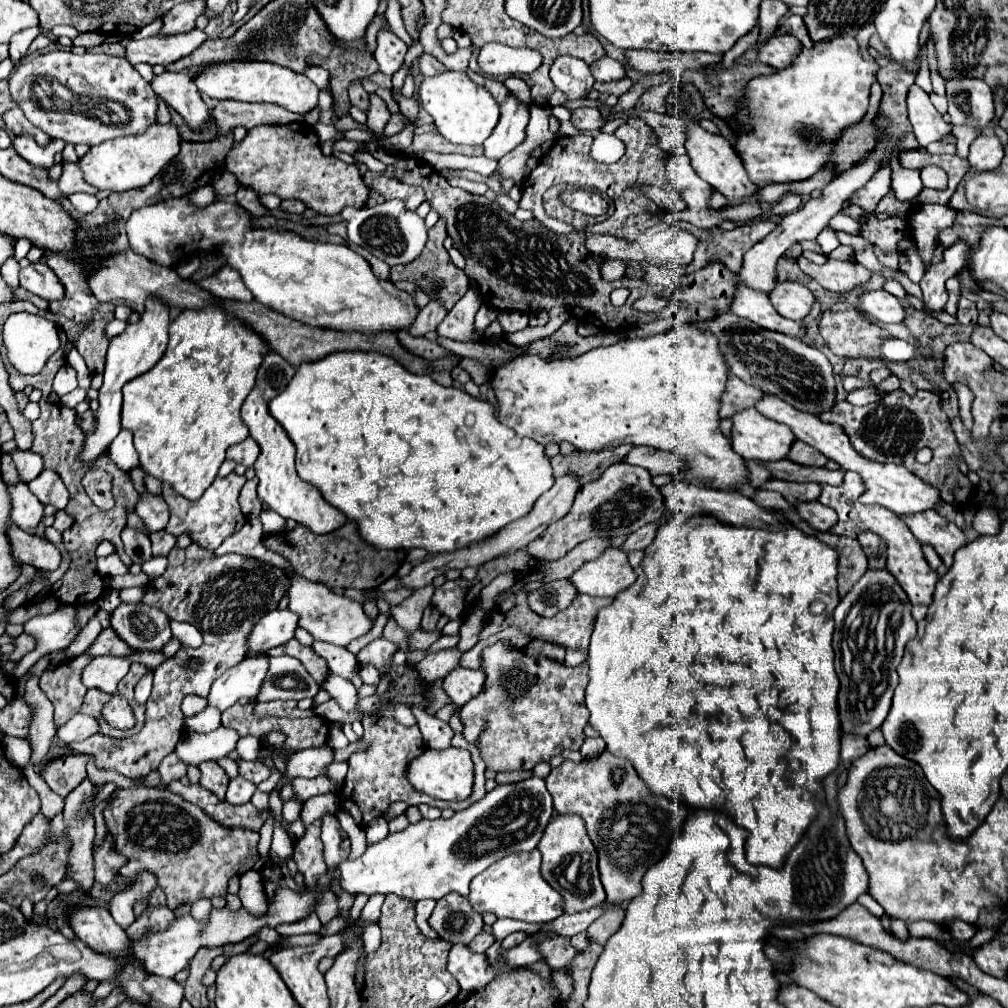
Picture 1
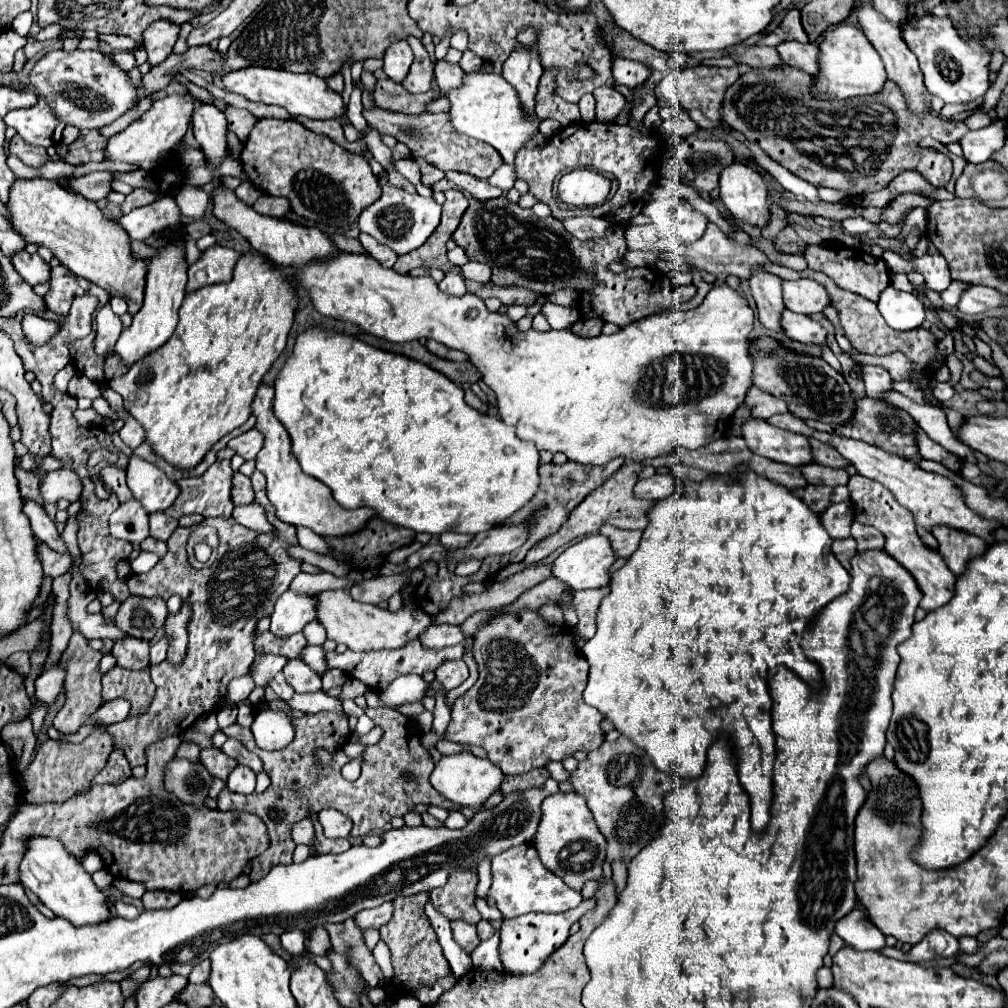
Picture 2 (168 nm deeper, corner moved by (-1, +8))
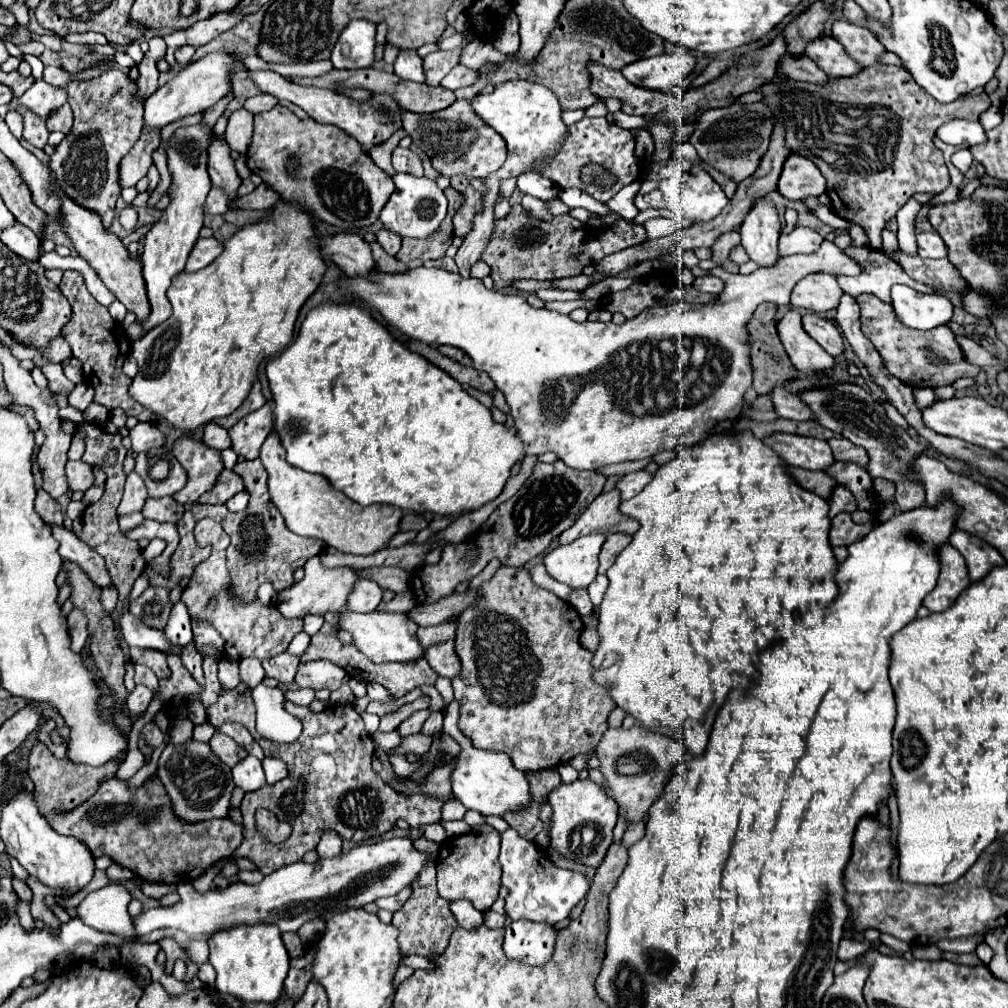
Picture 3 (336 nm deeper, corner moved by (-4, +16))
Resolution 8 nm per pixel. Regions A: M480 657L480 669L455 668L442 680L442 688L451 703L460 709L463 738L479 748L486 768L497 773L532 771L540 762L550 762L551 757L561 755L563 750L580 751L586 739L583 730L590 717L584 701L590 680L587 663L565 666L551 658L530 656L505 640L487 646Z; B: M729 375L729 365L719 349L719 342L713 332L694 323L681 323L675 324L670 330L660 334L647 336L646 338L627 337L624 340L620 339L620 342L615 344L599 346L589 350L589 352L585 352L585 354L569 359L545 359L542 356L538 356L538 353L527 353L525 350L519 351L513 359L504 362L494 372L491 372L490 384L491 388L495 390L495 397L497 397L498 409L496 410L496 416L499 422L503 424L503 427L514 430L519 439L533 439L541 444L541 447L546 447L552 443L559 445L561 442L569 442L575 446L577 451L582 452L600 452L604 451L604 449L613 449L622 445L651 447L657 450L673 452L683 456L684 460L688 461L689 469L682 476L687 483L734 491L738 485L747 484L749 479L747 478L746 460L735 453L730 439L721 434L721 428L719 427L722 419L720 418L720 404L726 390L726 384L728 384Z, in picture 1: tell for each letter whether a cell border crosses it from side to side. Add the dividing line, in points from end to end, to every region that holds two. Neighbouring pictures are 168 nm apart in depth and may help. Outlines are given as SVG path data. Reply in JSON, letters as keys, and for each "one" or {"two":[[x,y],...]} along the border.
{"A":{"two":[[480,669],[484,674],[482,688],[459,708]]},"B":"one"}

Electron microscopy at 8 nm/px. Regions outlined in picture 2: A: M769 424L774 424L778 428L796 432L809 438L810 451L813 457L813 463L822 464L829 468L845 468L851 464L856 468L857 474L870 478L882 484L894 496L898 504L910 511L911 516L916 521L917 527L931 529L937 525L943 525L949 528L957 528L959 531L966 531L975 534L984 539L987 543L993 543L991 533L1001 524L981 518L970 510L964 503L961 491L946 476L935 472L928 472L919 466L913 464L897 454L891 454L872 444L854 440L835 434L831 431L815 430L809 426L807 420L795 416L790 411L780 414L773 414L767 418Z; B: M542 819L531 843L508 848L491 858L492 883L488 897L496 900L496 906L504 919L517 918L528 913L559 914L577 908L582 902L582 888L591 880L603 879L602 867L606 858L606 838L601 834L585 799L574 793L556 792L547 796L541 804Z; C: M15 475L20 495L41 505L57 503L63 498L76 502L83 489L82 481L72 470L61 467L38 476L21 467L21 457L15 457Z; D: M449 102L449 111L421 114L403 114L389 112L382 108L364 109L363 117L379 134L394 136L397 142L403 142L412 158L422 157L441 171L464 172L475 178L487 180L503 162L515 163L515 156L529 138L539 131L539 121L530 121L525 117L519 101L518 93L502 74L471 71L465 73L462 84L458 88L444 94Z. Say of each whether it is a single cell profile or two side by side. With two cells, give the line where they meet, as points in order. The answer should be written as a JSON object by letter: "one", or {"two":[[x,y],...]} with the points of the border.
{"A":{"two":[[809,438],[813,437],[829,444],[849,463]]},"B":{"two":[[531,843],[541,863],[579,893]]},"C":{"two":[[40,476],[38,479],[38,491],[43,504]]},"D":{"two":[[447,112],[450,124],[458,132],[485,141],[498,152],[504,161]]}}

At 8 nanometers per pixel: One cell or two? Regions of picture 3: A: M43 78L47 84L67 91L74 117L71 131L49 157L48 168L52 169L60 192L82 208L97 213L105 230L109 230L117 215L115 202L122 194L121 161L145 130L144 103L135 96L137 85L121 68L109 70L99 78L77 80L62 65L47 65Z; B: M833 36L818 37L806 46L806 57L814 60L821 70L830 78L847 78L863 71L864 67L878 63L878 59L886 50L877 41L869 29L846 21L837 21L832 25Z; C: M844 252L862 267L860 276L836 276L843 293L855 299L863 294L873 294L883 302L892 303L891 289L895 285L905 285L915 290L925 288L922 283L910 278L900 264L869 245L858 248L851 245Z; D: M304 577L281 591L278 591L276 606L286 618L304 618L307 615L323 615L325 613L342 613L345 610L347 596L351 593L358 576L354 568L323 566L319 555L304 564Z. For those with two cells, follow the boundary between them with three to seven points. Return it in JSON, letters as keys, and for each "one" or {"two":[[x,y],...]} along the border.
{"A":"one","B":{"two":[[832,36],[846,52],[863,67]]},"C":"one","D":"one"}

